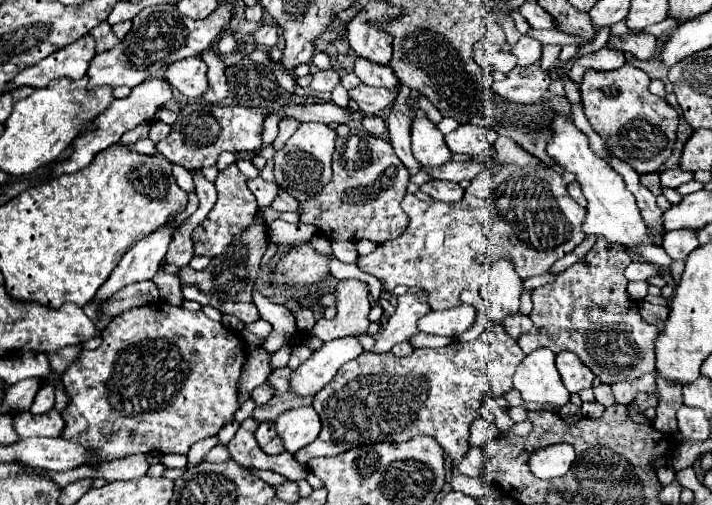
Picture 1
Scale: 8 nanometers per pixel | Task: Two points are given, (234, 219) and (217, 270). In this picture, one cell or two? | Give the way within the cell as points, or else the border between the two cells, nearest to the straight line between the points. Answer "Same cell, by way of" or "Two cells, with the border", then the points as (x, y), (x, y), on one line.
Two cells, with the border (212, 258), (220, 256), (227, 249), (227, 246), (231, 245), (231, 242), (235, 240), (235, 236), (239, 236), (244, 229), (252, 225), (259, 208)

